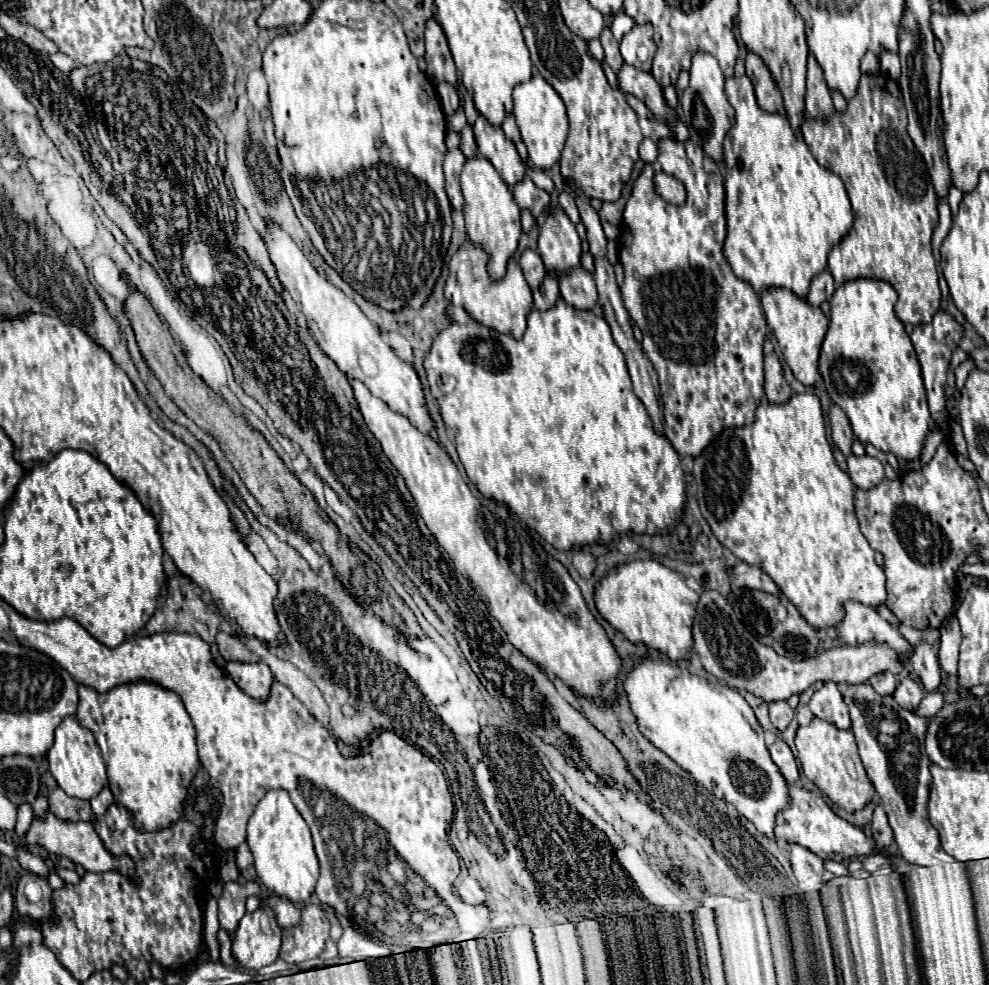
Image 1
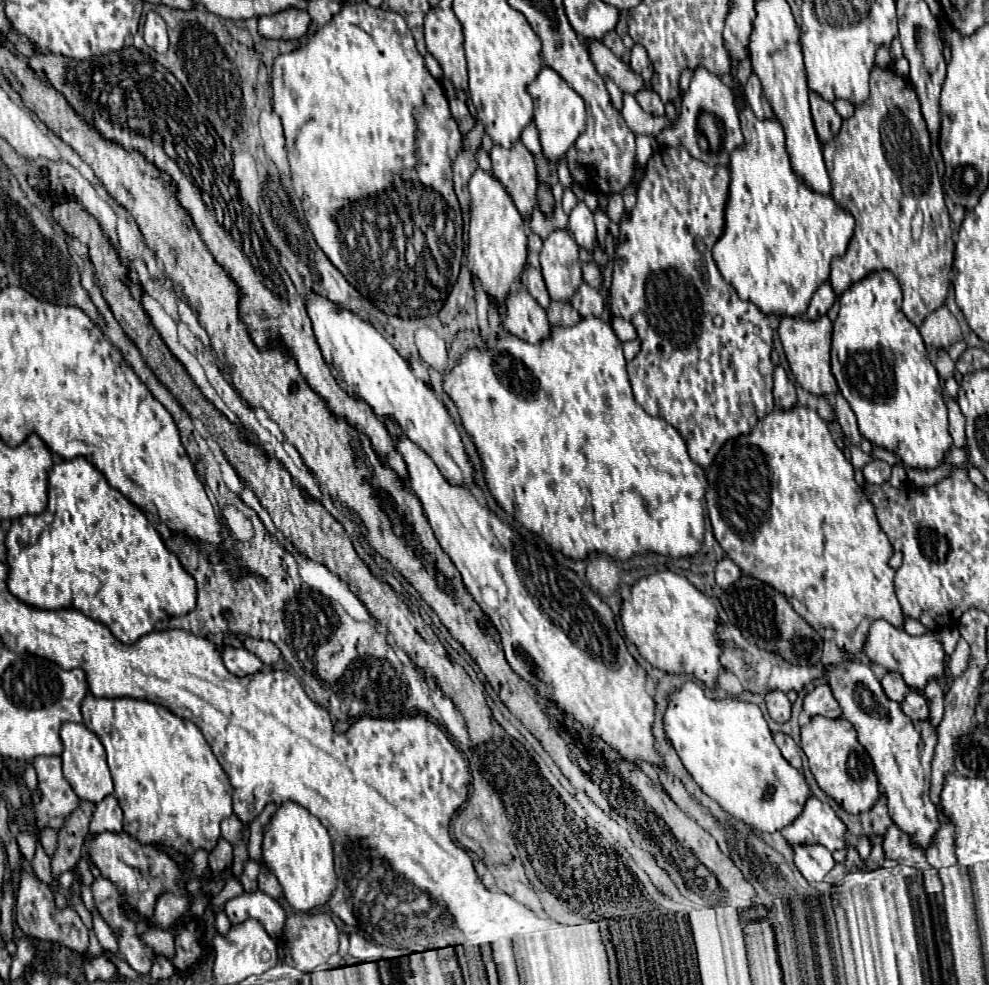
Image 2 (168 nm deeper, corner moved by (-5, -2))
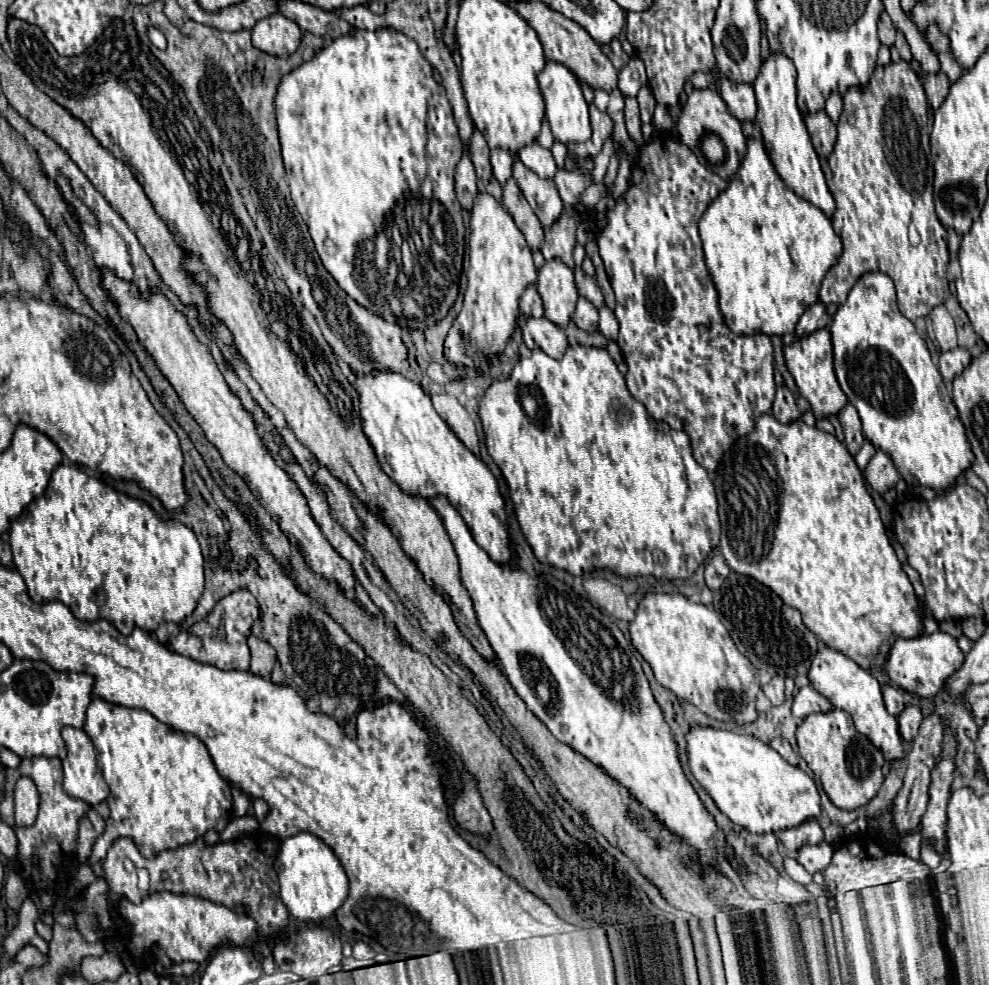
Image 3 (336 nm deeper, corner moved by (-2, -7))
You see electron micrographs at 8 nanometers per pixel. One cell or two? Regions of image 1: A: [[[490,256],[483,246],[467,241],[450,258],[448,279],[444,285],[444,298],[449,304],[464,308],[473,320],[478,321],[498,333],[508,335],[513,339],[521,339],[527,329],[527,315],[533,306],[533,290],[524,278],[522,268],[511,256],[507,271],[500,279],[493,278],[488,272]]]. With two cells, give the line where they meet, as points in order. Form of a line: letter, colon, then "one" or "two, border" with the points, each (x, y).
A: one

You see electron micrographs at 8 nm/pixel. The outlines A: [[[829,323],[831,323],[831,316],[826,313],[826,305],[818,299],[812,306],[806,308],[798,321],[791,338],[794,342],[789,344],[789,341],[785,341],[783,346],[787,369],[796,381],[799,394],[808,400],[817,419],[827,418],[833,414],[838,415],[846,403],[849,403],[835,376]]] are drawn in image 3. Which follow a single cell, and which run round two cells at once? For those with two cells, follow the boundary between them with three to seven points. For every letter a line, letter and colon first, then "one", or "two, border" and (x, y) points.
A: two, border (828, 327), (821, 327), (799, 338), (793, 336)

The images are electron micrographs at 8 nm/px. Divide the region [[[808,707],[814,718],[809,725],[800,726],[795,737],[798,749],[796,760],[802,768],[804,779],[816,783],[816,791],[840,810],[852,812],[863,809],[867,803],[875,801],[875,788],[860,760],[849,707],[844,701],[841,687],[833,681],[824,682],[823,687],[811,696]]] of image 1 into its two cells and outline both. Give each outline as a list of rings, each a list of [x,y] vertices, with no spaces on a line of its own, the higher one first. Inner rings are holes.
[[[833,681],[824,682],[823,687],[815,691],[808,703],[815,717],[832,723],[840,730],[852,730],[848,704],[844,701],[841,687]]]
[[[814,716],[809,725],[800,726],[796,732],[795,743],[798,749],[796,760],[802,768],[804,779],[816,783],[816,791],[830,804],[837,805],[840,810],[852,812],[863,809],[867,803],[875,801],[875,788],[860,760],[852,730],[840,730],[832,723]]]

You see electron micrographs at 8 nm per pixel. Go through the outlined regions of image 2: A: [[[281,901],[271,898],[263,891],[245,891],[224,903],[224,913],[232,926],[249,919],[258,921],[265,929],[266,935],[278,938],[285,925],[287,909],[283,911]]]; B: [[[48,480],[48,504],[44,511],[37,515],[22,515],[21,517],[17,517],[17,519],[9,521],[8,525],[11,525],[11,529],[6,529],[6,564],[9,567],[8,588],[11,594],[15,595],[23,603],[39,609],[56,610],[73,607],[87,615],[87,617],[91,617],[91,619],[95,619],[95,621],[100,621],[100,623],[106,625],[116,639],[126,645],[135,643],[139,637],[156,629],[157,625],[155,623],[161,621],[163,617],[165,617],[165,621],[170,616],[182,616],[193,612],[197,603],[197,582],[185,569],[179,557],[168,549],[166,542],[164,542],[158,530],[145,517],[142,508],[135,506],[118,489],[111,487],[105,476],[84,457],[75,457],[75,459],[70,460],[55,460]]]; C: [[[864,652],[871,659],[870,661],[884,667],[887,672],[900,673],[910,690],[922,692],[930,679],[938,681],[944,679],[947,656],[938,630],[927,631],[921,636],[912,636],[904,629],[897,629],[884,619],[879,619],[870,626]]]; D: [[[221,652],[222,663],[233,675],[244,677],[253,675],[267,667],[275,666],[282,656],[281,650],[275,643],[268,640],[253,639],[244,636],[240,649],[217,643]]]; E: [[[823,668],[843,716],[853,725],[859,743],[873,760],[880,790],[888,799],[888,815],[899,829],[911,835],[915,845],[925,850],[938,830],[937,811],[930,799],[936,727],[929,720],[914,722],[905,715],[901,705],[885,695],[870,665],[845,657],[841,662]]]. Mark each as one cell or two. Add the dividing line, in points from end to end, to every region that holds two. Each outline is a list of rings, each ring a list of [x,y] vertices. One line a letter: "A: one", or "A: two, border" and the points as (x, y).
A: one
B: one
C: one
D: two, border (243, 648), (252, 652), (266, 667)
E: one

